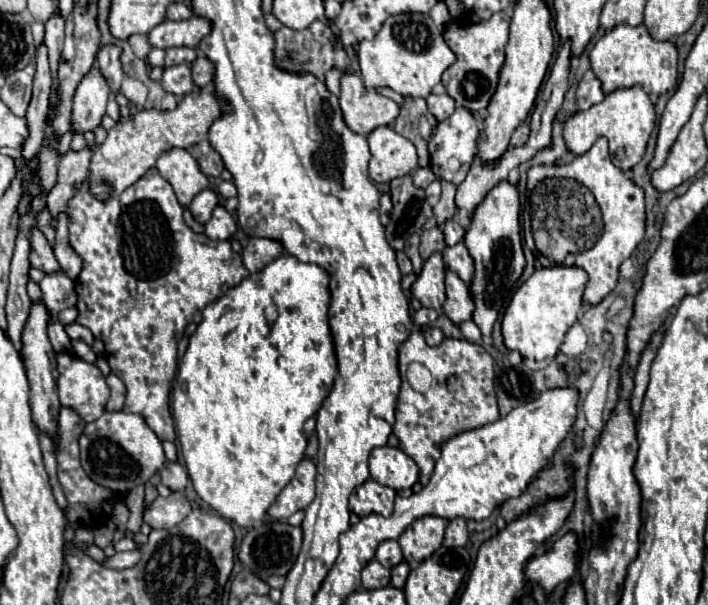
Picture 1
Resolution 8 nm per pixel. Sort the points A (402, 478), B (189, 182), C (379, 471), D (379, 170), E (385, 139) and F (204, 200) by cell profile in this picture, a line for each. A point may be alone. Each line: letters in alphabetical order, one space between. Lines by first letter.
A C
B
D E
F

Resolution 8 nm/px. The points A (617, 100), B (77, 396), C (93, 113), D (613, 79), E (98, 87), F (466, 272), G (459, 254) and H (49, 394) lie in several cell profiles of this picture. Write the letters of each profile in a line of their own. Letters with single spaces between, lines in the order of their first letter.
A
B
C E
D
F G
H

